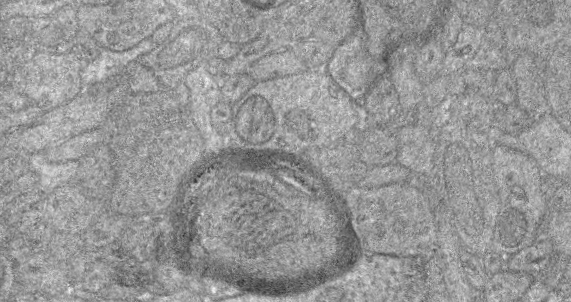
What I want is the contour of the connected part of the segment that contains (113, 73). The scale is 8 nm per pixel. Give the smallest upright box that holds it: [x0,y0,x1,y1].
[80,38,157,87]

